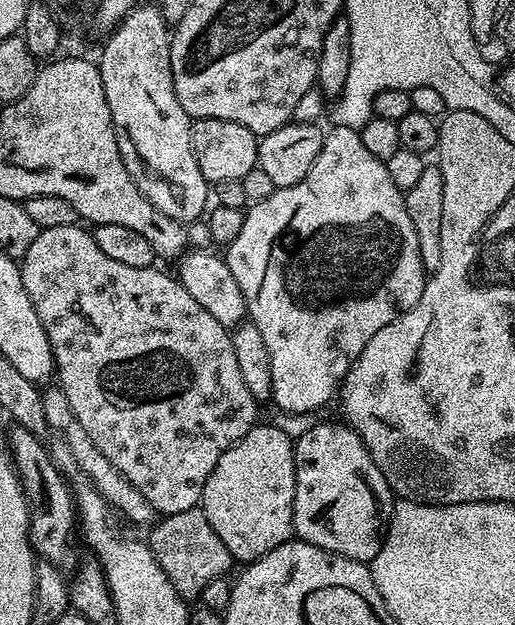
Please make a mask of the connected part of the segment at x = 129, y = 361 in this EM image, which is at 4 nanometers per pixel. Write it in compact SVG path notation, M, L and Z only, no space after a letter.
M82 224L69 227L49 227L40 229L37 239L25 251L19 265L19 274L23 280L25 291L29 291L29 303L33 303L33 311L37 311L37 319L41 319L41 327L45 327L45 335L49 335L49 347L53 351L55 360L54 376L57 378L57 388L65 391L65 399L69 399L69 407L73 407L73 415L77 415L77 423L85 427L89 439L97 443L97 451L149 499L156 514L166 515L177 511L189 511L196 508L203 500L203 488L213 471L217 467L217 459L233 447L260 420L260 402L245 387L245 379L237 368L237 354L233 351L231 333L228 326L217 323L189 291L174 276L162 273L159 267L146 269L145 267L128 267L126 263L117 263L103 254L101 247L97 247L94 232L83 230Z

